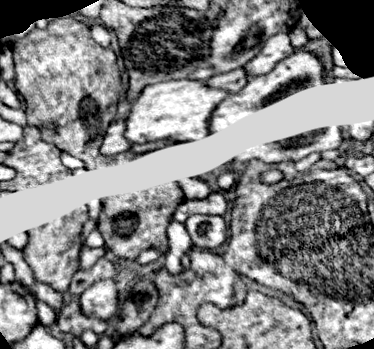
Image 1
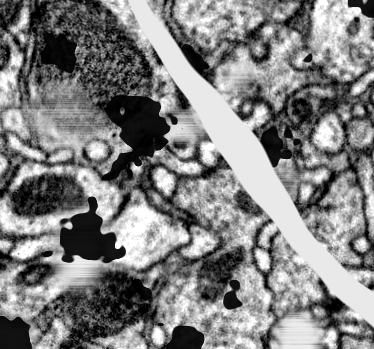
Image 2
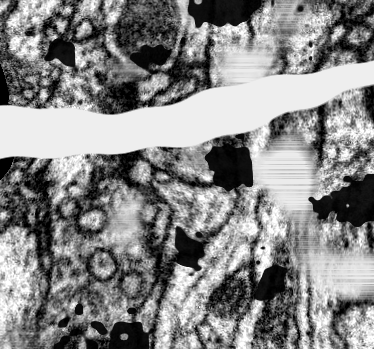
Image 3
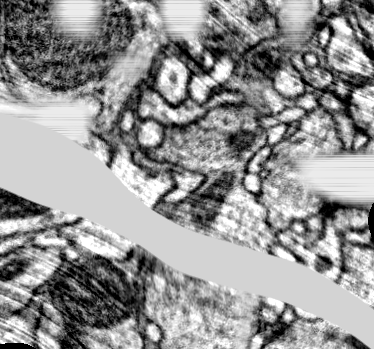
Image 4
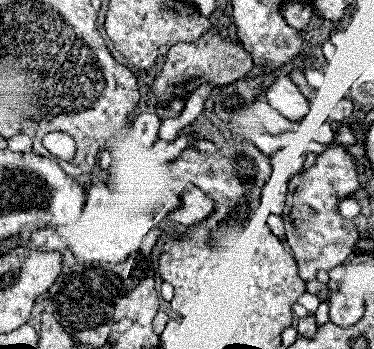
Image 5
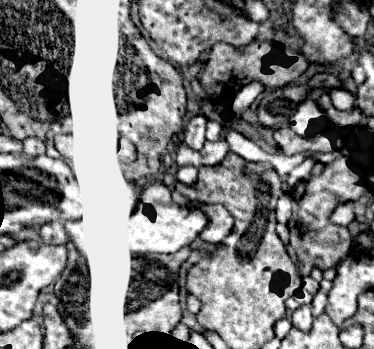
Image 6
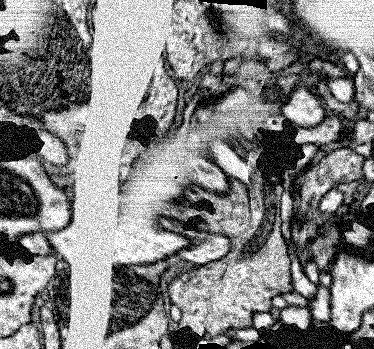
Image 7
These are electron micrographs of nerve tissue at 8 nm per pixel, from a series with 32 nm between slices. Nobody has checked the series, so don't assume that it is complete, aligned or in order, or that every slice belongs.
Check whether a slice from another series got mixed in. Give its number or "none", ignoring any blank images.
3

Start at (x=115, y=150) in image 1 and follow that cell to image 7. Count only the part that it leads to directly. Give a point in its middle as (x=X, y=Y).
(x=212, y=247)

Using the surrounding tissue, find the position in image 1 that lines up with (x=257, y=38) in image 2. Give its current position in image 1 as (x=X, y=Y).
(x=218, y=323)

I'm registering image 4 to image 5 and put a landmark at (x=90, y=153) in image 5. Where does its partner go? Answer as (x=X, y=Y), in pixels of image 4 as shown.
(x=115, y=112)

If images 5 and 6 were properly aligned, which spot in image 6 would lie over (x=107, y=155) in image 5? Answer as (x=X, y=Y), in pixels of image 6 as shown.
(x=167, y=158)

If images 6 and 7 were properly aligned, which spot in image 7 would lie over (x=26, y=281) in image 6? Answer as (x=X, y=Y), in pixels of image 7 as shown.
(x=21, y=288)

